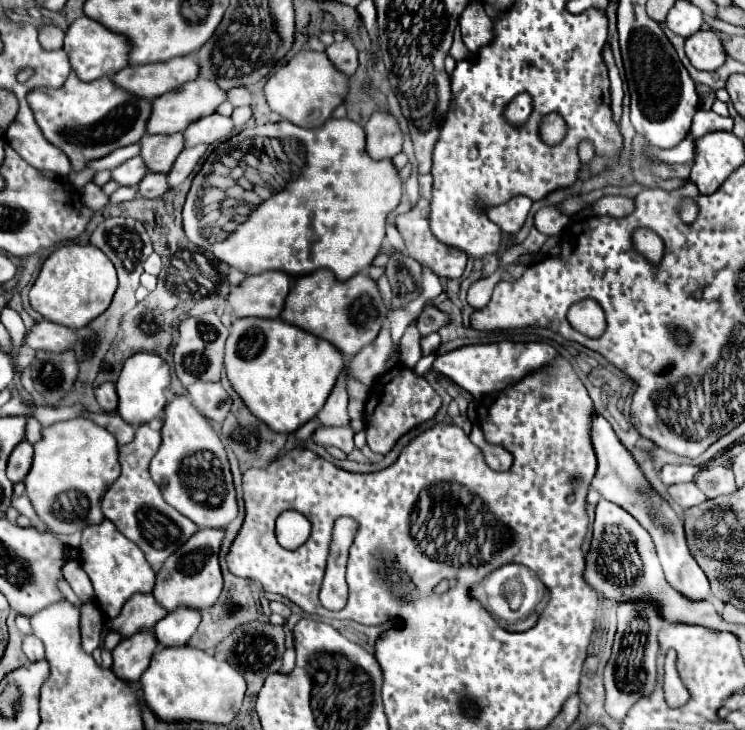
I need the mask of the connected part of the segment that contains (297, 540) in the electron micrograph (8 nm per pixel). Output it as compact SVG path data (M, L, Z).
M283 511L277 517L275 535L277 535L277 541L281 547L297 549L299 545L303 545L309 539L309 533L311 533L311 525L301 513Z

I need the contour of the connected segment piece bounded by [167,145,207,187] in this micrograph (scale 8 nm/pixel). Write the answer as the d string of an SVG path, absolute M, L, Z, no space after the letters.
M197 145L197 147L193 147L193 149L183 149L183 151L179 153L179 157L175 159L171 171L167 173L169 185L175 187L175 185L179 185L181 181L185 181L185 179L195 171L195 167L197 167L197 163L201 161L201 157L205 155L205 151L207 151L205 145Z

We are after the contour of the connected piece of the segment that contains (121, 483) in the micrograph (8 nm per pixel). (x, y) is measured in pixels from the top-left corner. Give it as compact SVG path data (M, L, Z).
M141 425L135 429L135 439L127 445L119 447L119 463L121 463L121 475L119 479L109 487L109 491L103 497L103 513L113 525L131 541L139 545L139 549L145 553L151 567L157 571L163 561L175 553L193 533L197 533L197 525L191 523L185 515L175 511L165 503L161 497L161 489L153 483L149 477L149 461L157 453L161 445L159 429L153 425Z

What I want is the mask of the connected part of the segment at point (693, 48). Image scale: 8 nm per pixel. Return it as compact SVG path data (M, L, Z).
M701 29L695 35L691 35L685 41L685 53L693 67L703 71L715 71L727 59L723 41L713 29Z

